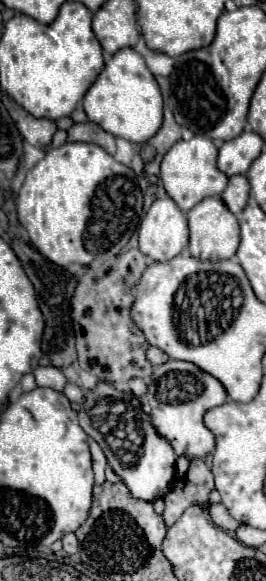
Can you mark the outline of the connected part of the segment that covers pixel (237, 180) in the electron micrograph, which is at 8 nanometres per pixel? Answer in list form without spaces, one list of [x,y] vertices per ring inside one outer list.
[[[234,175],[228,179],[228,187],[222,193],[222,201],[226,203],[226,207],[234,213],[240,215],[242,209],[246,207],[248,201],[248,193],[250,193],[250,185],[246,175]]]

